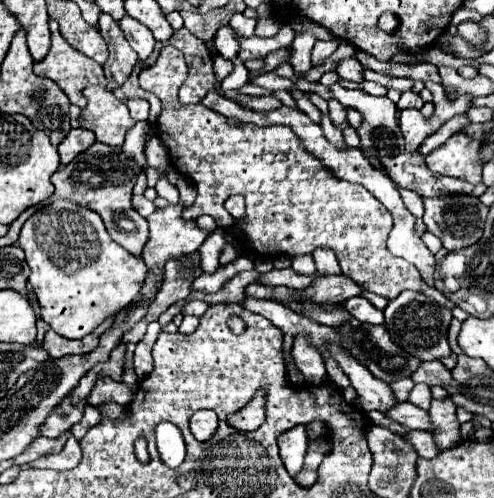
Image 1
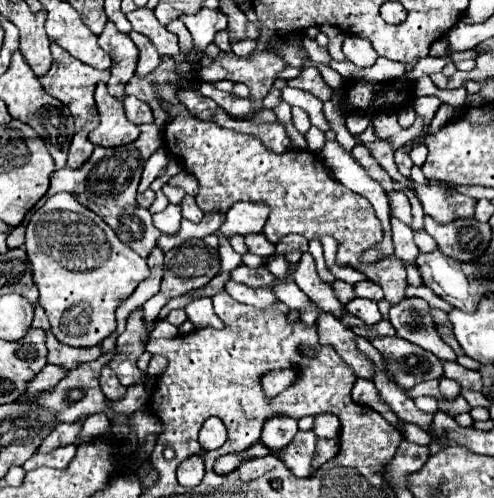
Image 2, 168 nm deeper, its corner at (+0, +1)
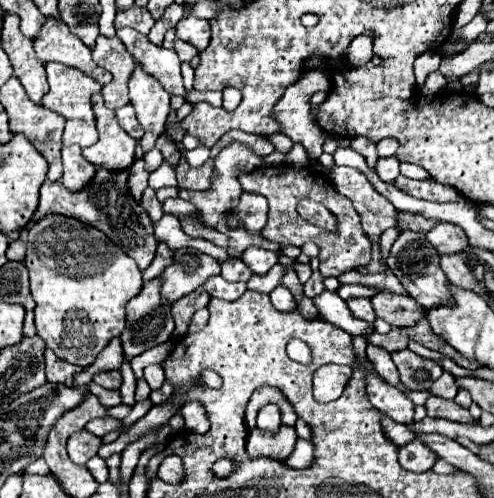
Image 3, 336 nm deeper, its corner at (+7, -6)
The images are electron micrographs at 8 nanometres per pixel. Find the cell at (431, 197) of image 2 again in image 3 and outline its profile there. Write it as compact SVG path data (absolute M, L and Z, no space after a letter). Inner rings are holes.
M438 223L426 235L426 239L438 249L440 255L454 255L456 251L462 251L464 247L468 247L468 239L464 231L452 223Z

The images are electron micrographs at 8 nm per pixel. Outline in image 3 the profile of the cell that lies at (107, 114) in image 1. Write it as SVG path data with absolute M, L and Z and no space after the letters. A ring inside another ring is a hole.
M102 93L92 95L92 107L96 115L96 127L100 133L100 141L88 149L84 149L84 157L96 167L104 167L108 171L122 171L134 163L136 155L136 139L132 139L116 121L112 109L104 105Z

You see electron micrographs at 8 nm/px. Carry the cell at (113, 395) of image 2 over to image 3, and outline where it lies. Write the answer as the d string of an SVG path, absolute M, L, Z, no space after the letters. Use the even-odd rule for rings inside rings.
M114 369L114 371L106 371L106 373L94 375L94 381L96 381L100 387L104 387L104 389L120 389L120 385L122 385L122 375L120 375L118 369Z

